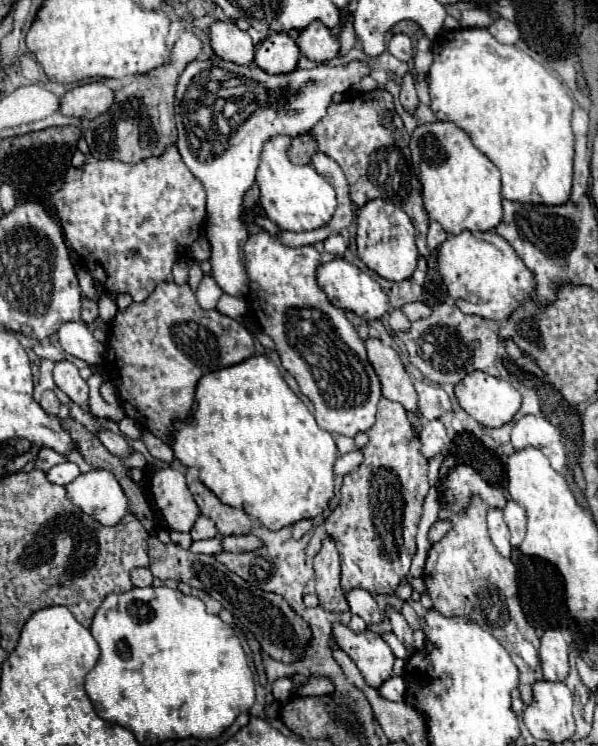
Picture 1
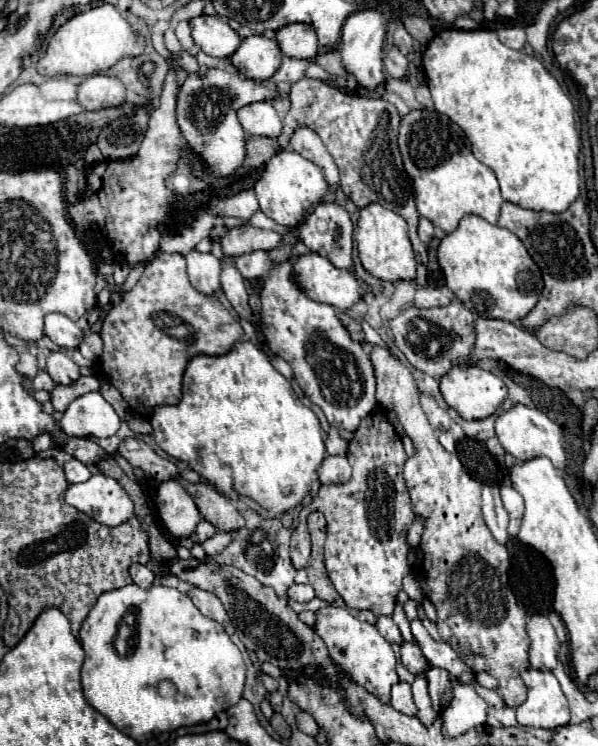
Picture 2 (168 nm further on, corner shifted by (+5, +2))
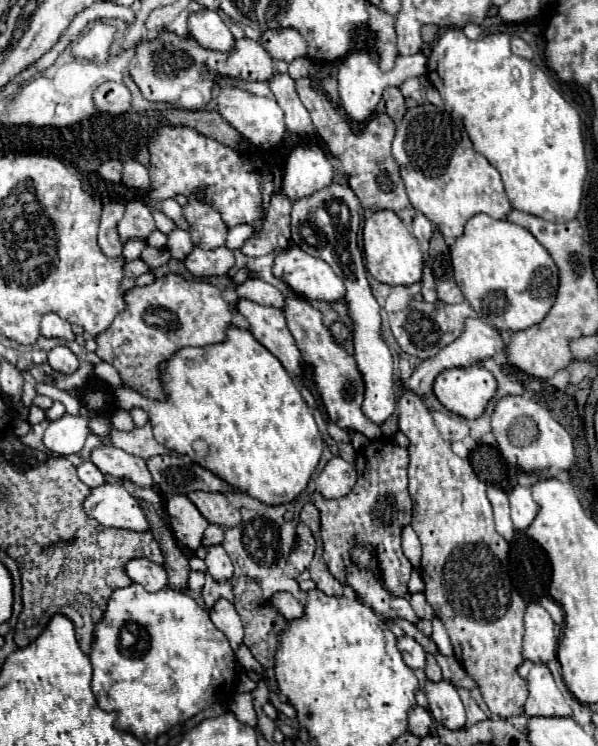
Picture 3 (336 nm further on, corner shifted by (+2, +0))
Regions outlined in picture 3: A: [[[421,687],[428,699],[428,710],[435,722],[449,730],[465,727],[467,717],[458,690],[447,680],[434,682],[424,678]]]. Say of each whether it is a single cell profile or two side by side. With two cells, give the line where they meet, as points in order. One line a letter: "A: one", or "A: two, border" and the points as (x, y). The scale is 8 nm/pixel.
A: one

